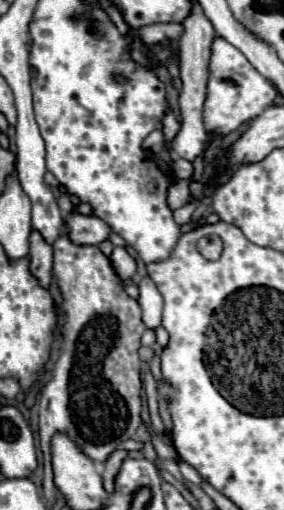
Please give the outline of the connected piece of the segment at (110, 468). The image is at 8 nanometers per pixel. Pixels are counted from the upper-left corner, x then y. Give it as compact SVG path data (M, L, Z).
M114 450L114 454L110 454L110 458L104 462L104 474L102 474L102 478L104 478L104 488L108 492L114 490L114 476L118 474L118 468L124 462L126 456L128 456L128 450Z

